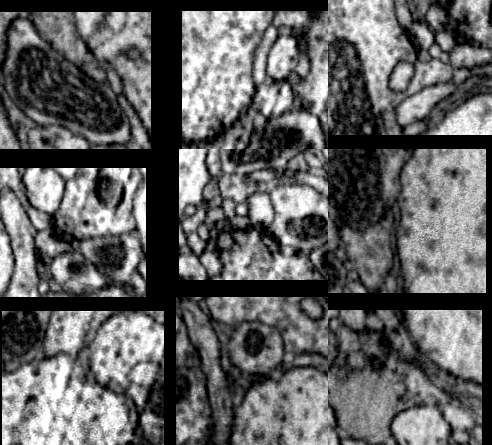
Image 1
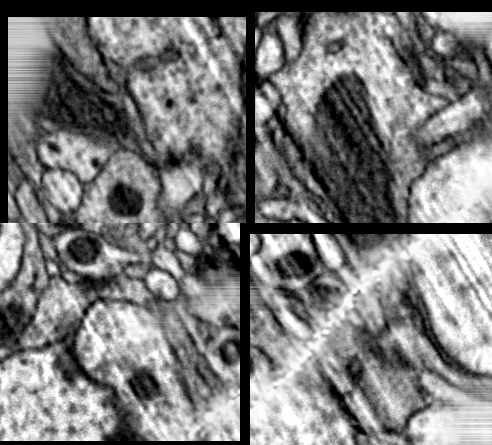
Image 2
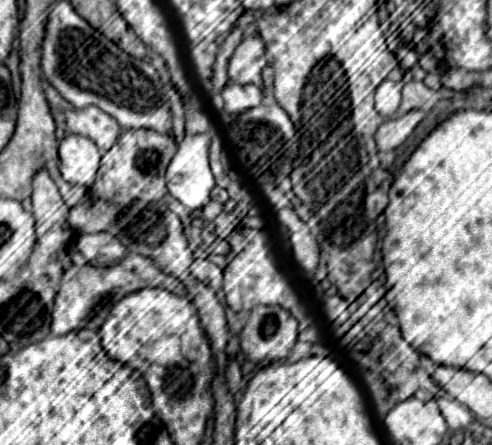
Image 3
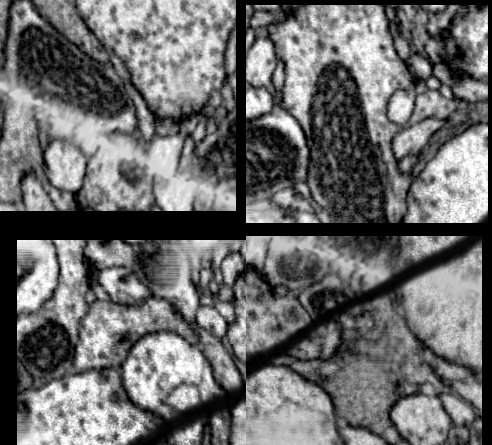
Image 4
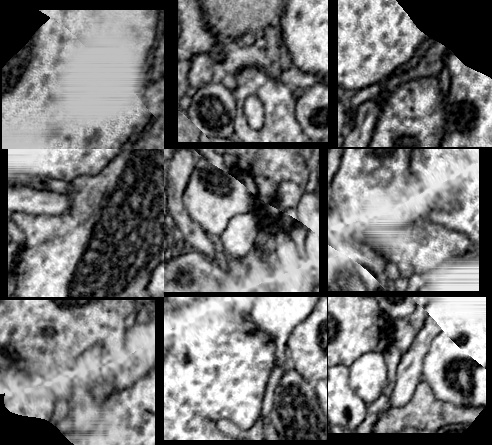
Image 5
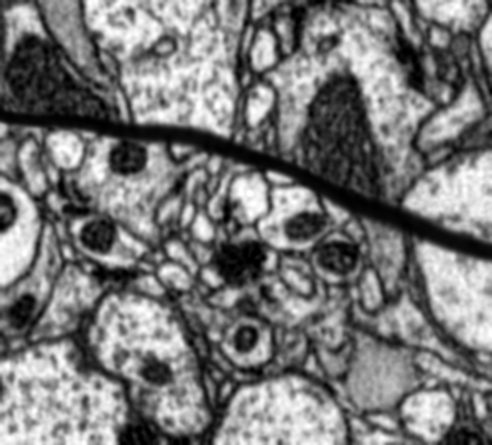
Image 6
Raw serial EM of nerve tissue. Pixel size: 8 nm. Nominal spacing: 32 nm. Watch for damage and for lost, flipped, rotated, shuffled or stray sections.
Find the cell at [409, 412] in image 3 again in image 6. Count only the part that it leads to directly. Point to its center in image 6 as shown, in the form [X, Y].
[431, 414]

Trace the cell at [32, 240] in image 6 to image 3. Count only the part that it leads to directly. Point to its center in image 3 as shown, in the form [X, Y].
[0, 243]

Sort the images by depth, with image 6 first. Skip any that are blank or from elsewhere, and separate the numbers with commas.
6, 2, 5, 1, 4, 3

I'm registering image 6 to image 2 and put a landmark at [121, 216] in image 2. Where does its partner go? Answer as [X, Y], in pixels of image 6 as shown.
[124, 173]

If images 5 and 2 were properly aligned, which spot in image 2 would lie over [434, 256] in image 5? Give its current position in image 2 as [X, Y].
[44, 312]

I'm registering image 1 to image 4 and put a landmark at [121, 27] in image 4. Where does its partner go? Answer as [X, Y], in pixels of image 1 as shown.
[120, 45]

